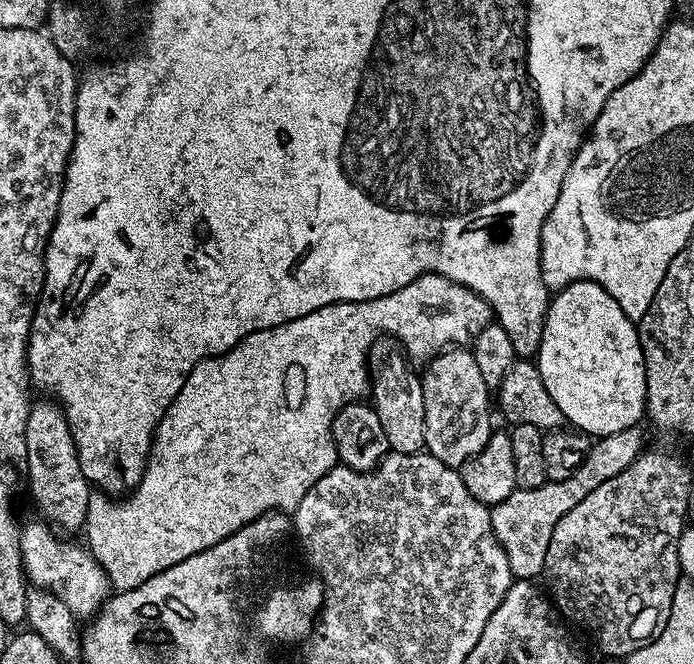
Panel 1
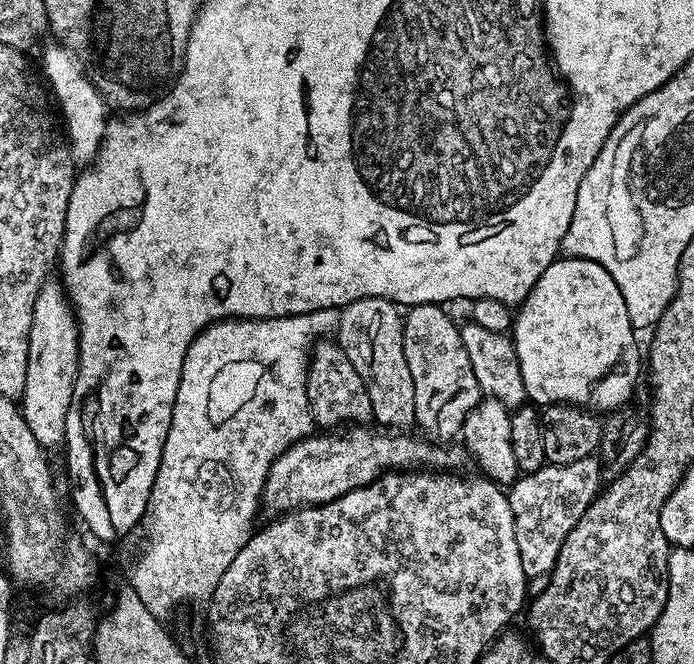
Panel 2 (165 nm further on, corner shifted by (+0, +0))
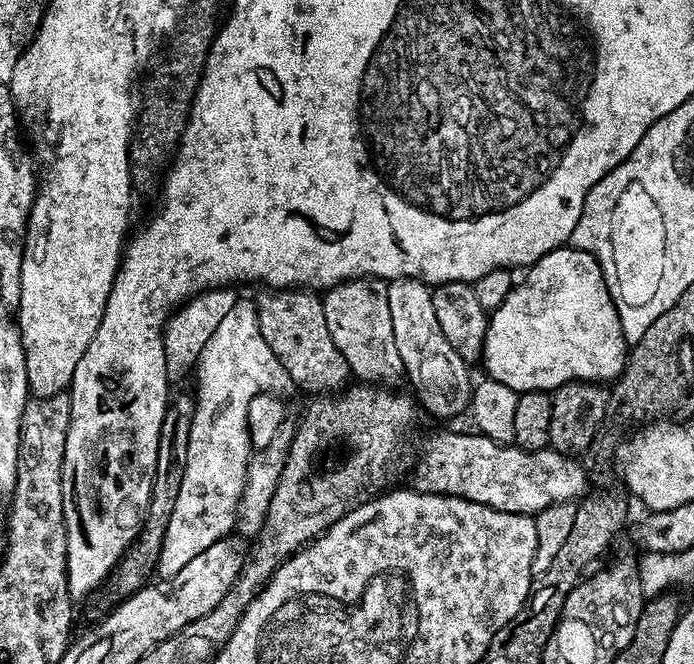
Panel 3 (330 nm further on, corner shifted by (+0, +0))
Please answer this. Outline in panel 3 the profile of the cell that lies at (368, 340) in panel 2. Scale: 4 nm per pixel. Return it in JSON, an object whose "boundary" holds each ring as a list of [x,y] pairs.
{"boundary":[[[361,278],[359,280],[345,280],[342,284],[335,284],[323,293],[324,313],[326,314],[326,326],[330,326],[330,338],[334,338],[334,346],[342,350],[342,354],[348,363],[348,371],[357,381],[378,384],[381,386],[396,386],[399,380],[405,379],[402,358],[398,355],[398,345],[394,343],[394,322],[390,322],[390,302],[388,301],[388,284],[375,278]]]}

